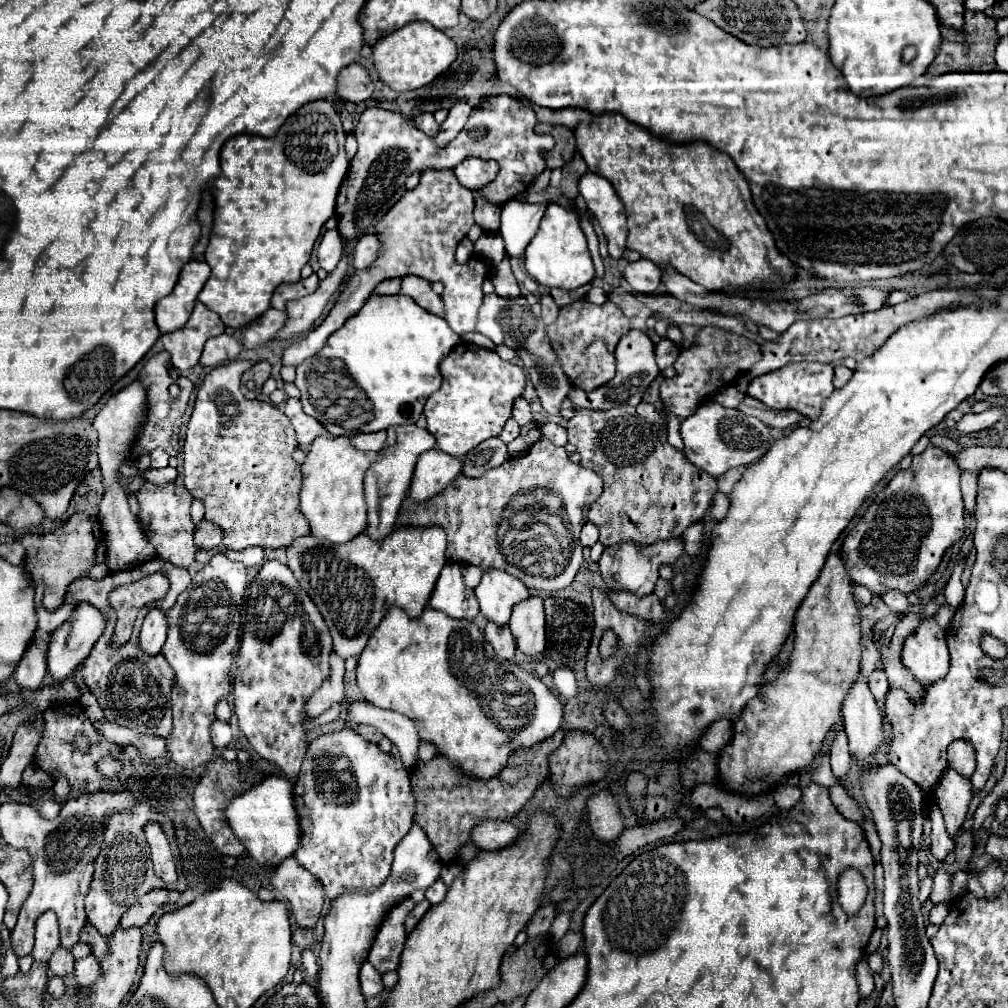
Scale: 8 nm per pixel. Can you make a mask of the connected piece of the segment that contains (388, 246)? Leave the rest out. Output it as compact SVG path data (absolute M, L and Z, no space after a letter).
M428 168L420 174L420 184L414 190L406 190L404 196L384 214L384 218L374 226L374 234L380 238L380 262L366 270L356 270L344 282L344 290L338 296L338 302L326 316L326 320L312 330L306 338L296 340L292 346L284 350L284 364L298 366L308 356L316 356L322 346L326 344L328 336L336 332L350 316L358 314L368 296L374 292L376 284L388 278L404 278L404 276L420 276L430 282L442 282L444 292L444 320L452 326L456 334L474 332L478 308L482 302L482 284L490 276L488 264L458 264L456 262L456 246L468 234L470 226L474 224L474 196L472 190L464 188L452 169L442 168L434 170Z

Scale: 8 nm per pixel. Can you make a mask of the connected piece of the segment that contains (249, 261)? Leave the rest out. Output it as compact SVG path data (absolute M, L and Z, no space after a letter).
M314 100L296 112L296 124L288 122L288 140L240 134L224 144L220 152L222 172L212 182L214 226L204 252L212 276L200 290L198 300L220 314L228 328L244 328L270 308L270 298L282 282L300 280L300 270L310 260L320 228L334 214L336 194L348 172L344 140L346 132L332 102Z

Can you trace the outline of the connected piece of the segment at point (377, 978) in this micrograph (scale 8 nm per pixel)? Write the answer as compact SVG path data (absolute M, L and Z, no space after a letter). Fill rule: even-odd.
M364 962L362 970L360 970L360 984L362 984L362 992L364 996L378 996L384 992L384 984L382 984L382 976L376 972L376 968L372 968L372 964Z

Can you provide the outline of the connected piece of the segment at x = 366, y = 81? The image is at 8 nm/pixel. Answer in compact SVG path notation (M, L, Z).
M350 64L338 74L336 96L348 102L364 102L372 96L374 84L368 70L360 64Z

